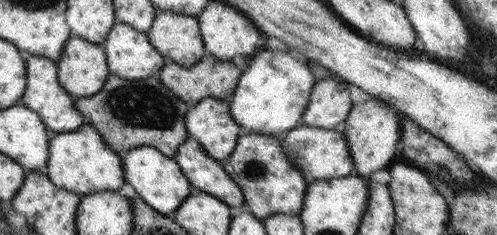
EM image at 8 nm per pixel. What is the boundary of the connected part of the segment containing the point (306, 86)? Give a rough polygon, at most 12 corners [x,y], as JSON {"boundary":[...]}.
{"boundary":[[267,47],[229,100],[240,133],[302,125],[318,81],[308,58]]}

